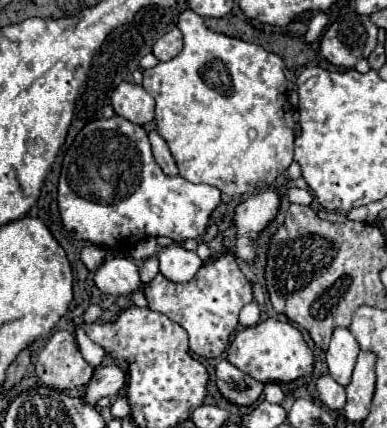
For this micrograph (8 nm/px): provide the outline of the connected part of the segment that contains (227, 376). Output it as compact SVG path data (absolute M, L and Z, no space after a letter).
M221 360L215 368L219 392L233 404L251 406L253 392L263 392L263 384L237 370L229 360Z

